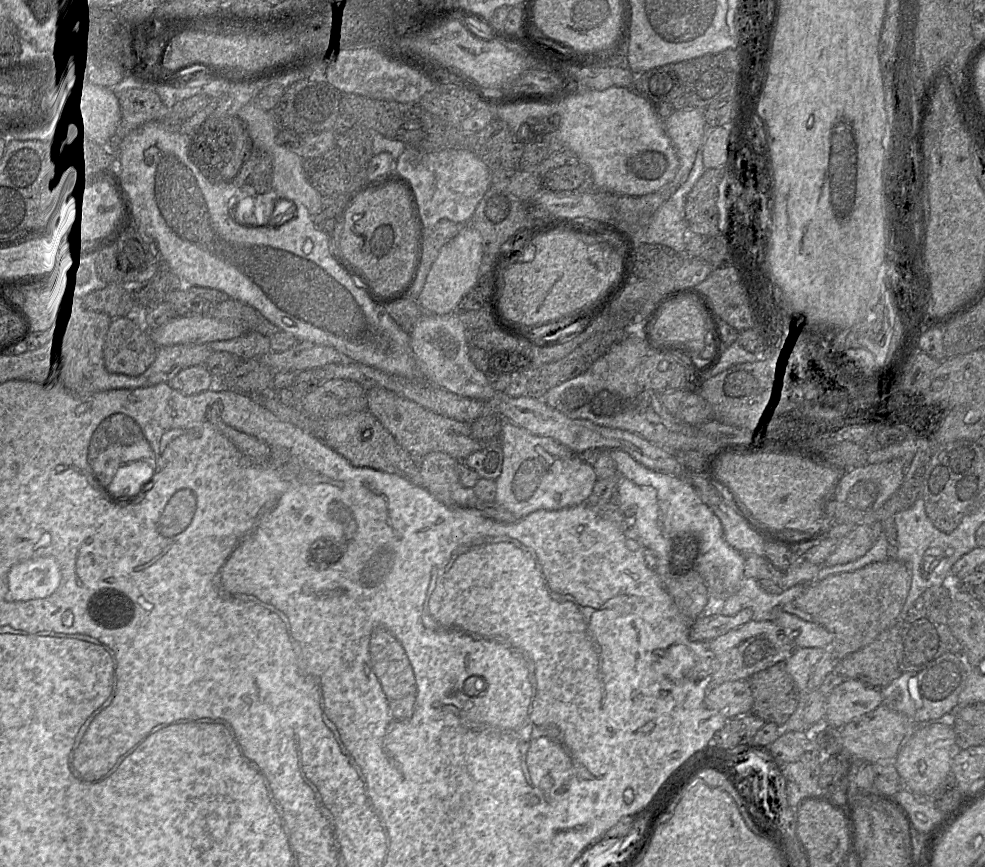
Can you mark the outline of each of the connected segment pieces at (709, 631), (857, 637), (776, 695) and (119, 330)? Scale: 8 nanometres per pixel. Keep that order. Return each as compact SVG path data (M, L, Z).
M744 608L732 616L722 614L702 614L690 628L690 638L699 642L710 642L731 629L751 621L753 611Z
M886 559L851 572L829 575L806 587L794 600L794 605L834 634L834 639L823 648L822 657L812 667L807 691L817 690L841 660L898 623L910 586L911 574L906 564L898 559Z
M785 662L753 674L748 682L753 695L750 713L765 723L781 726L797 709L801 693L786 671Z
M129 318L112 319L103 349L105 369L137 377L155 361L158 348L142 324Z

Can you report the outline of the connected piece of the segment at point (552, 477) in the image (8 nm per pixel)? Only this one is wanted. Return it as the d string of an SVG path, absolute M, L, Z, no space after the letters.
M503 419L499 435L503 452L502 471L495 480L495 502L518 518L538 511L556 511L587 501L597 476L587 457L579 455L558 441L538 436Z

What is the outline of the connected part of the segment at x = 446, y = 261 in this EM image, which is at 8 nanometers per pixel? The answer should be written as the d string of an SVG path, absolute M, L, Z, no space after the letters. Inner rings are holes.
M466 223L455 237L440 248L437 258L432 263L417 298L421 308L426 313L436 315L455 312L462 297L474 289L483 255L483 247L478 233L469 223Z

